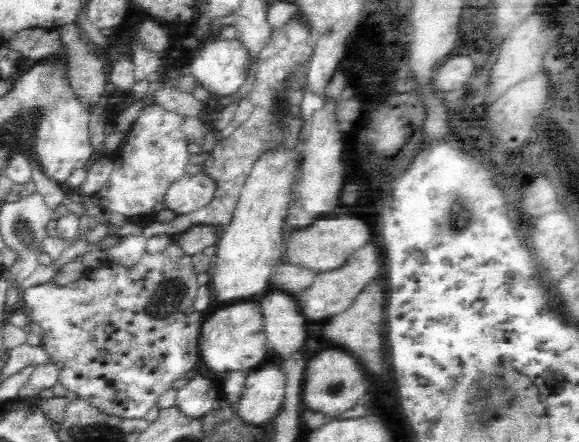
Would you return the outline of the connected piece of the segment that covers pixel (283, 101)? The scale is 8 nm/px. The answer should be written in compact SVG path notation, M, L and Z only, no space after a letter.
M296 18L281 29L276 29L268 46L259 54L256 63L256 79L248 93L247 101L252 104L250 115L222 141L216 141L211 152L201 165L201 172L216 183L213 199L205 206L178 215L166 223L153 218L142 233L147 238L168 234L175 236L195 225L210 225L219 231L230 225L239 195L256 161L267 150L284 149L288 151L301 147L307 132L308 123L302 118L302 100L307 92L309 64L314 49L308 45L309 27L306 22Z

